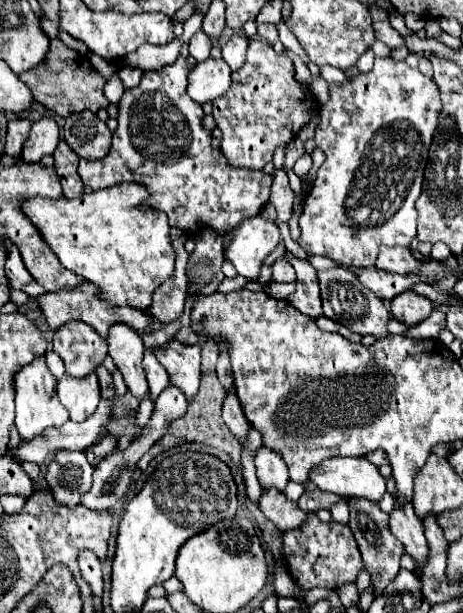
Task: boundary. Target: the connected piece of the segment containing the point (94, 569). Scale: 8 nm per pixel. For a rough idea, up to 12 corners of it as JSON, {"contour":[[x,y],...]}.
{"contour":[[85,549],[77,565],[97,597],[103,593],[103,575],[97,555]]}

